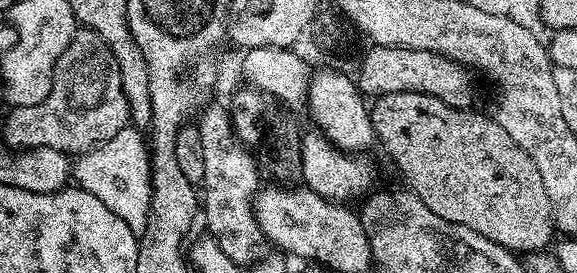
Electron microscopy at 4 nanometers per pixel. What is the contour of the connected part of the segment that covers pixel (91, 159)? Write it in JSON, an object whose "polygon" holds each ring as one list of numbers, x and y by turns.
{"polygon":[[115,128,95,149,87,148,87,153,73,162,72,177,78,180,75,181,77,188,96,195,108,211,120,215,131,231,140,235,150,218,150,153,147,138,137,128,127,128]]}

